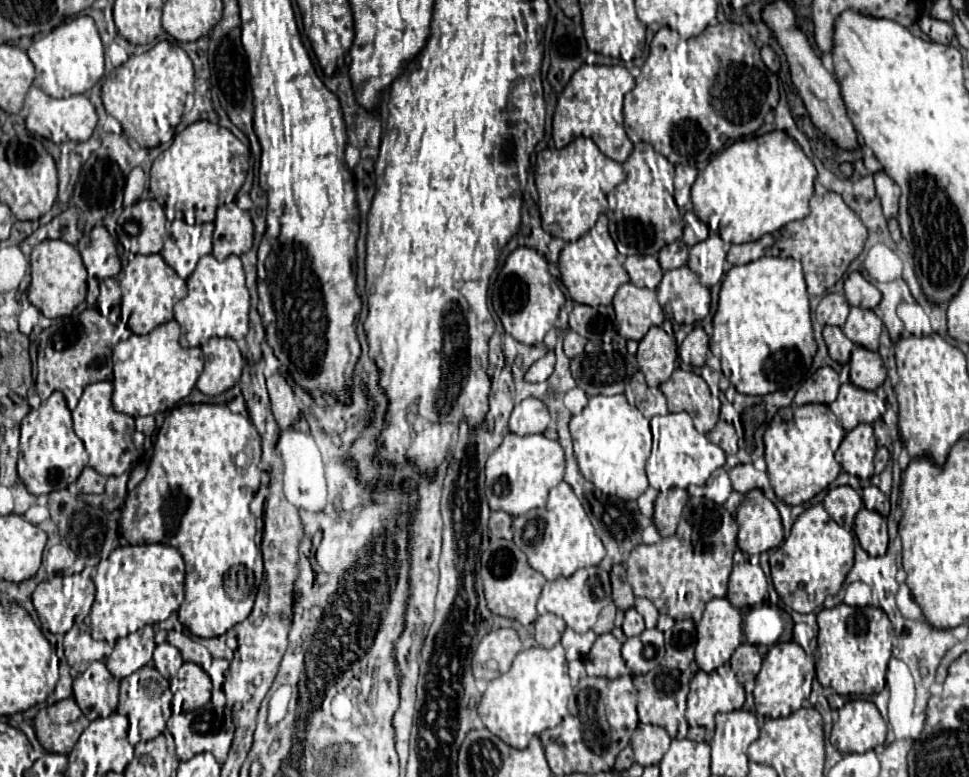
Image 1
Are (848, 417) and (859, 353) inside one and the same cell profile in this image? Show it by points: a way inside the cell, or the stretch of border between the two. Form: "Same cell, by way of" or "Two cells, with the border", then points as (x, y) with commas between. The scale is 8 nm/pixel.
Two cells, with the border (850, 382), (859, 389), (874, 392), (879, 391)

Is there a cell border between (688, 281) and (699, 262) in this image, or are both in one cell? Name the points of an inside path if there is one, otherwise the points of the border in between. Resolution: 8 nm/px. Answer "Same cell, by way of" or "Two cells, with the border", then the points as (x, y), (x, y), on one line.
Two cells, with the border (687, 266), (689, 266), (689, 269), (692, 269), (699, 276), (701, 283), (705, 285), (705, 287), (710, 288)

